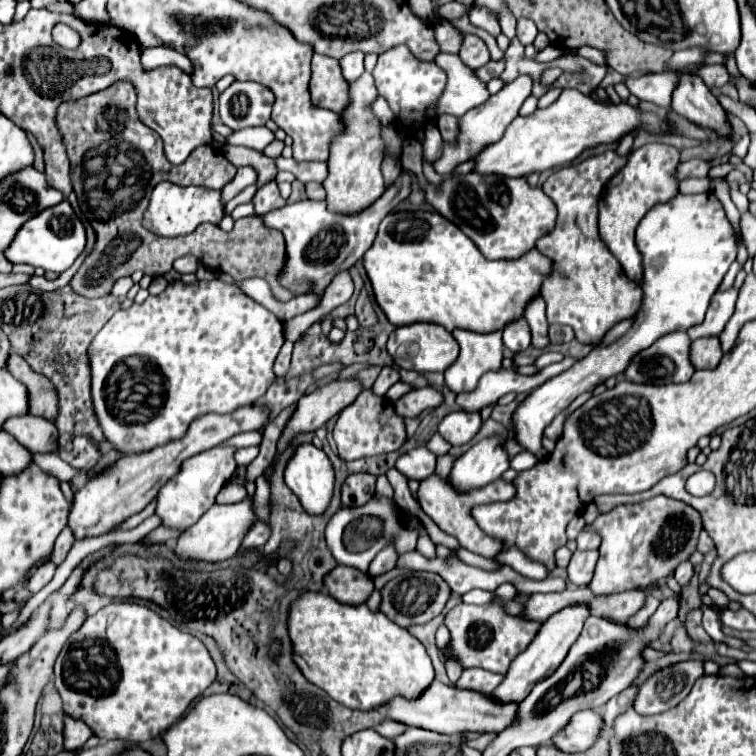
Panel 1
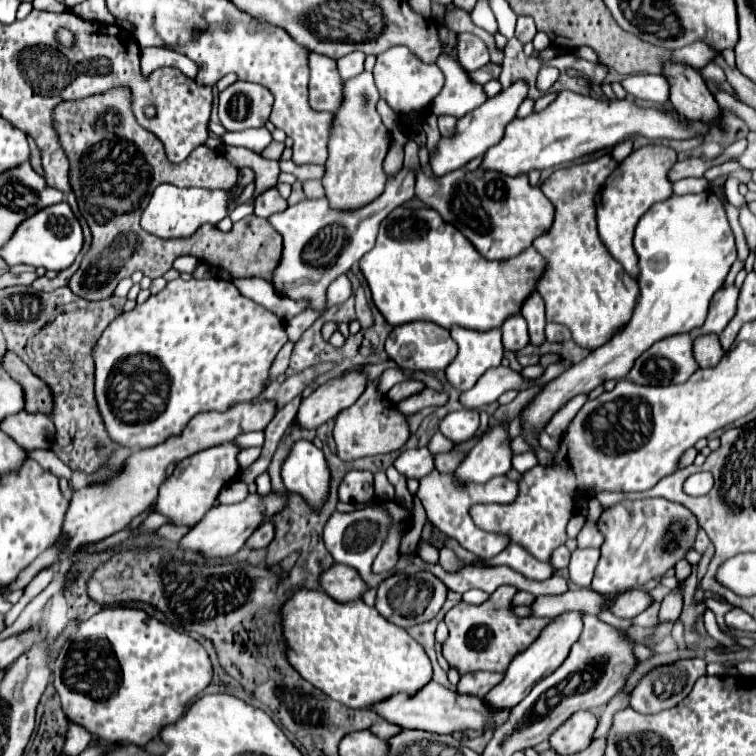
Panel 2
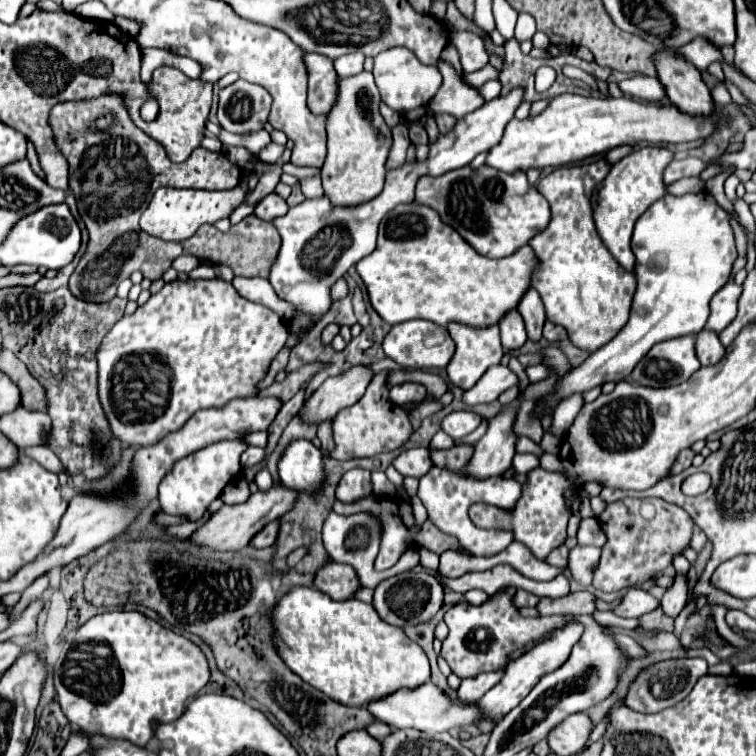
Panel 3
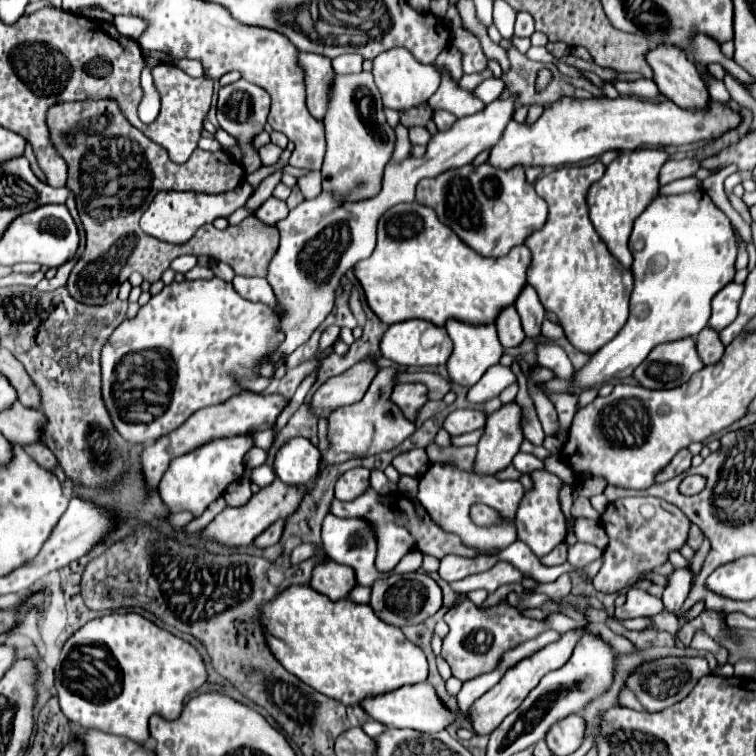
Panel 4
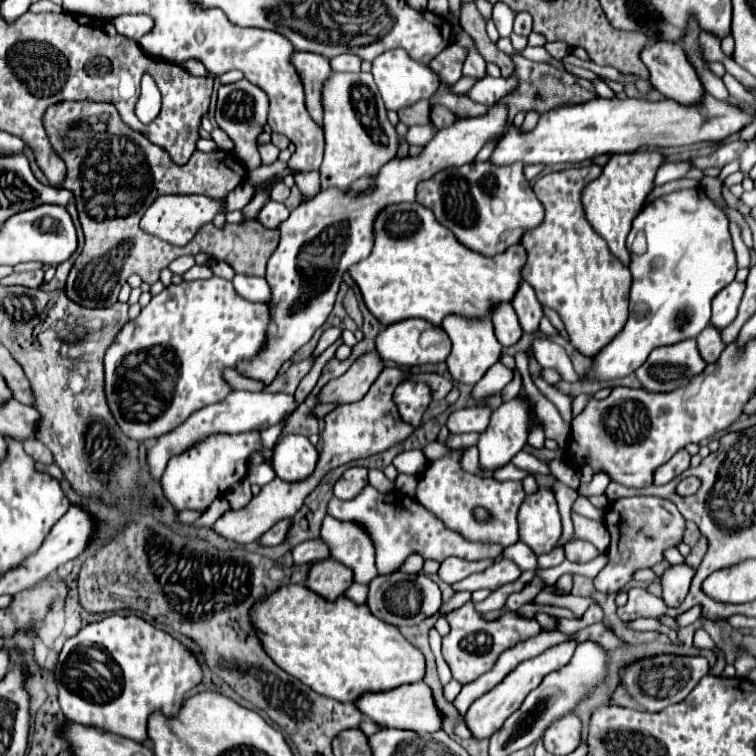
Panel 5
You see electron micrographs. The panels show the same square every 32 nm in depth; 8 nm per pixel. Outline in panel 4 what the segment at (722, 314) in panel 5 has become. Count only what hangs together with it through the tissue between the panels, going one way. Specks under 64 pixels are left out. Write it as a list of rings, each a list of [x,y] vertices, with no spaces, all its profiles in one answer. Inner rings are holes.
[[[730,282],[712,298],[712,316],[710,316],[708,328],[714,328],[716,332],[720,332],[722,328],[726,328],[736,318],[738,300],[742,296],[742,290],[744,290],[744,286]]]

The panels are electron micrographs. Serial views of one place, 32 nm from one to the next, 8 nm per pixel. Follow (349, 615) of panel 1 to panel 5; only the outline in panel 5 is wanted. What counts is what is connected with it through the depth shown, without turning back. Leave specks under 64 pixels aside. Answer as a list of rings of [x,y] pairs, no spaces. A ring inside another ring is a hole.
[[[300,584],[280,586],[272,596],[254,606],[252,622],[256,624],[264,650],[280,668],[298,678],[302,684],[310,686],[314,692],[340,700],[344,704],[354,704],[360,696],[370,692],[388,692],[402,684],[414,684],[424,680],[424,654],[416,646],[412,646],[398,628],[376,620],[376,616],[368,612],[366,604],[358,606],[346,596],[338,598],[336,602],[330,602]]]

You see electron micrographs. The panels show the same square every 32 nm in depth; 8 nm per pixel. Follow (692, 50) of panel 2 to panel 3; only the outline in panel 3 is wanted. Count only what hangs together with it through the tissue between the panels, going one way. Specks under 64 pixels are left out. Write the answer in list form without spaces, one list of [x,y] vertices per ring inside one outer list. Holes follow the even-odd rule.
[[[698,38],[698,40],[692,40],[690,44],[686,44],[684,48],[678,50],[678,56],[684,56],[684,60],[688,60],[690,64],[694,64],[700,72],[704,72],[708,68],[708,64],[712,62],[720,62],[722,60],[722,54],[720,50],[710,42]]]

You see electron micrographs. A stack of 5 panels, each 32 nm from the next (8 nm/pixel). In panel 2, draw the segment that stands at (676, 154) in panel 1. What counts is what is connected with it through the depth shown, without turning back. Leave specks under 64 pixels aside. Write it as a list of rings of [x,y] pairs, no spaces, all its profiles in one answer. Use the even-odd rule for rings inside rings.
[[[646,144],[638,150],[634,150],[624,162],[612,172],[612,176],[606,180],[606,184],[600,190],[598,202],[596,202],[596,222],[598,222],[598,234],[610,254],[624,266],[624,270],[638,278],[638,256],[634,252],[634,228],[638,220],[648,212],[648,208],[654,202],[668,200],[672,192],[672,180],[668,178],[668,172],[678,162],[678,154],[674,148],[664,144]]]

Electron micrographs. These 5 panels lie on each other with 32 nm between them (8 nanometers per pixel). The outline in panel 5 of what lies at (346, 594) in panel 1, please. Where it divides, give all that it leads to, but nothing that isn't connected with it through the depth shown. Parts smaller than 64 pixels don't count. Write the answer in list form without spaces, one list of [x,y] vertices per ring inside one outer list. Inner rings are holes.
[[[326,558],[314,562],[310,568],[310,576],[306,586],[312,588],[316,594],[324,596],[326,600],[336,600],[344,596],[344,592],[354,584],[352,570],[334,558]]]

